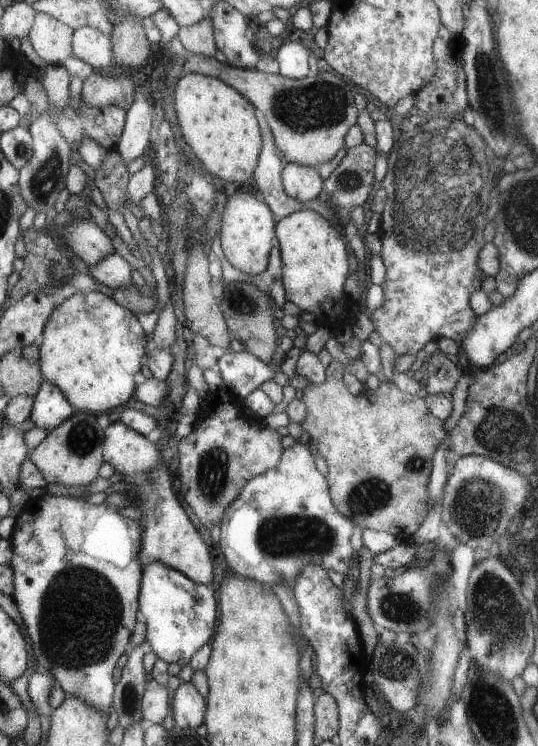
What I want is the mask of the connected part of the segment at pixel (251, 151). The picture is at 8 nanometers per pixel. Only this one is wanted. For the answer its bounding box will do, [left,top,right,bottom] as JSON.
[173,73,262,182]

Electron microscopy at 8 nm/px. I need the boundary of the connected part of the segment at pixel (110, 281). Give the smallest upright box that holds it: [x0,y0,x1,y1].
[88,253,133,290]

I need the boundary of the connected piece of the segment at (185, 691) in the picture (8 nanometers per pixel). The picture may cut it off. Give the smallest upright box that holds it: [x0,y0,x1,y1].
[172,681,207,730]

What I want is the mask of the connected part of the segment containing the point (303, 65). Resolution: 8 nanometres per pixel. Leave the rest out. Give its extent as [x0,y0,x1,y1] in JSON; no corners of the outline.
[269,41,310,79]

